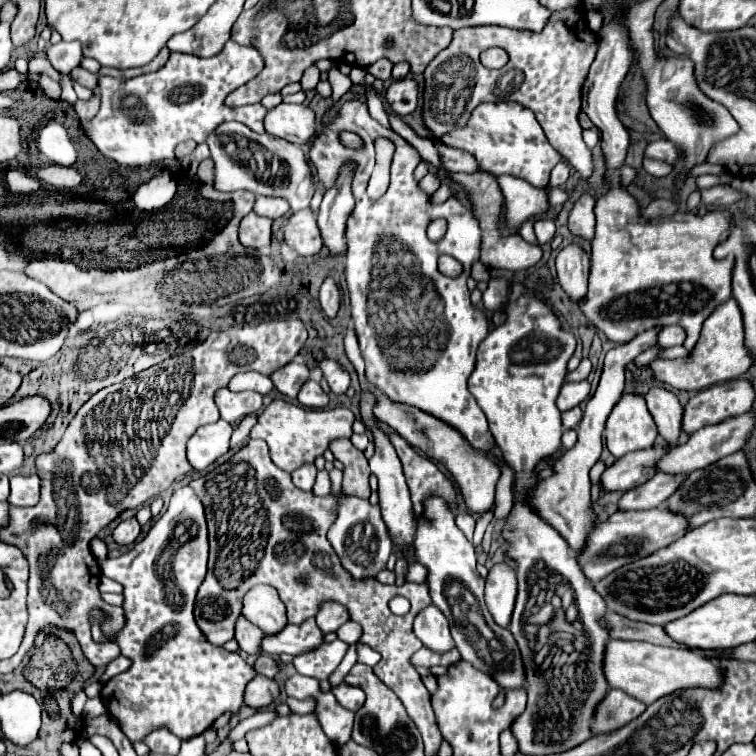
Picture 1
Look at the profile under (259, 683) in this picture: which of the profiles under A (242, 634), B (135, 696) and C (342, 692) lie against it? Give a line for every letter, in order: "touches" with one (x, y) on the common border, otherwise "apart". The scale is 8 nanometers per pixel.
A: apart
B: touches (246, 685)
C: apart

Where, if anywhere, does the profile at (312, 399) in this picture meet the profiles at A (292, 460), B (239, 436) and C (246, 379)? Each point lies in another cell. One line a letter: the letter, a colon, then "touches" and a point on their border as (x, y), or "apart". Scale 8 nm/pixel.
A: touches (308, 407)
B: apart
C: apart

